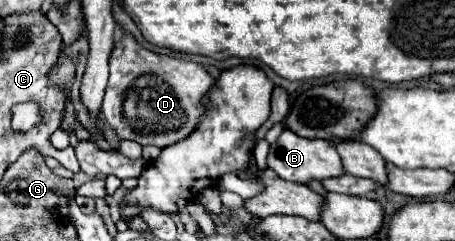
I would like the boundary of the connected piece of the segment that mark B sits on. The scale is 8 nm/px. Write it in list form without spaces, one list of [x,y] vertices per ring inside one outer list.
[[[283,130],[283,134],[279,136],[279,140],[271,146],[269,156],[267,156],[267,164],[283,180],[299,182],[299,184],[309,184],[311,180],[319,180],[321,182],[325,178],[335,178],[335,176],[345,174],[341,158],[337,154],[337,148],[331,142],[301,138],[295,132],[291,132],[291,130]]]

